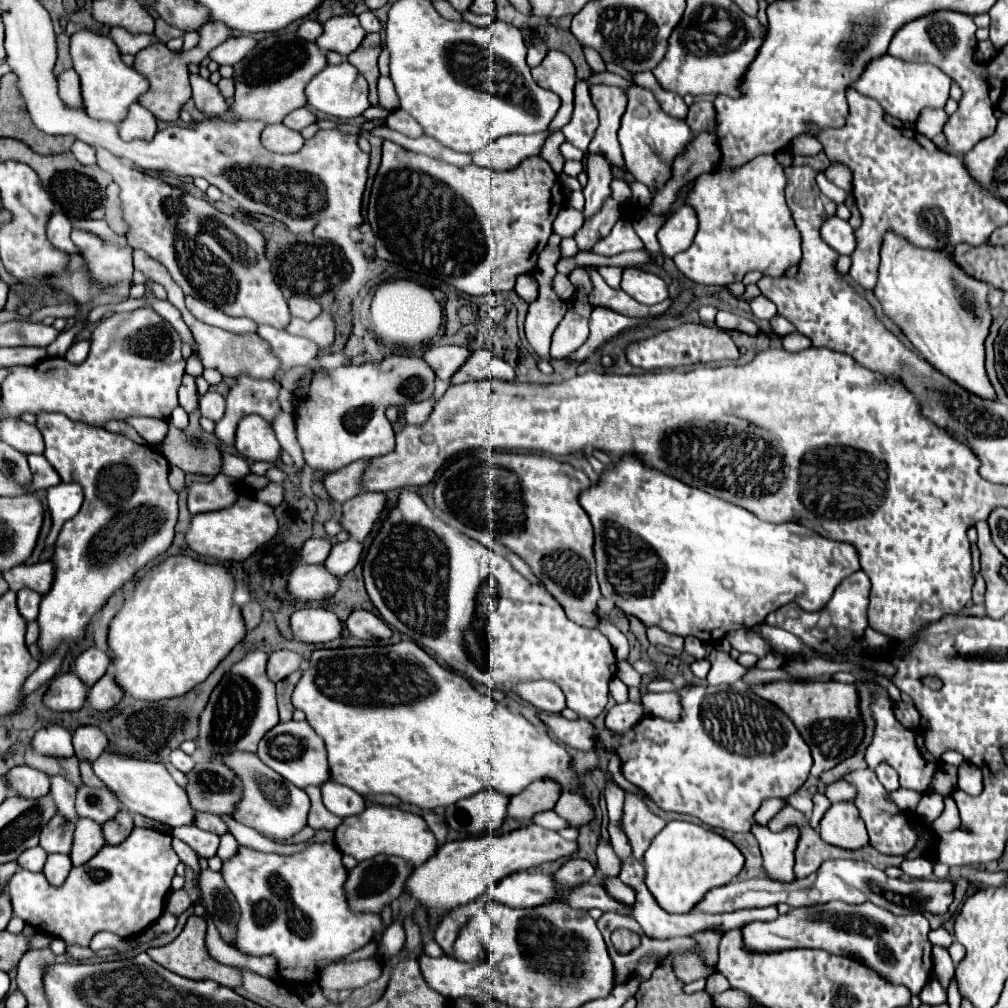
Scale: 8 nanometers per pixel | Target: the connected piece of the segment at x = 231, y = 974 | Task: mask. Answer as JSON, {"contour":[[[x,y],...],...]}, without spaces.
{"contour":[[[190,916],[184,930],[180,932],[180,936],[162,946],[162,948],[148,948],[148,956],[158,962],[160,966],[168,968],[170,972],[178,974],[178,976],[184,976],[184,978],[192,978],[192,980],[214,980],[214,982],[220,982],[220,986],[230,986],[230,988],[236,988],[242,984],[240,980],[240,972],[232,966],[224,966],[220,962],[216,962],[214,958],[210,958],[208,950],[206,950],[206,944],[204,944],[204,936],[206,936],[206,922],[204,918],[200,916]]]}

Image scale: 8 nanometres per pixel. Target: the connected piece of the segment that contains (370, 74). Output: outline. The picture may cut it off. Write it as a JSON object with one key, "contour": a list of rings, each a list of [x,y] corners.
{"contour":[[[366,34],[366,38],[362,40],[360,48],[356,48],[350,56],[348,56],[348,62],[366,78],[368,82],[368,90],[370,90],[370,102],[372,106],[378,104],[378,94],[376,94],[376,82],[378,82],[378,54],[380,54],[380,36],[378,34]]]}

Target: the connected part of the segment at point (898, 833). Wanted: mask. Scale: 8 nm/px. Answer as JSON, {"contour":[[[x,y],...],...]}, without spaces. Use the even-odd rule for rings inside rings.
{"contour":[[[866,768],[866,770],[856,770],[856,772],[850,772],[846,776],[842,776],[844,782],[852,784],[856,788],[856,798],[850,800],[858,812],[860,812],[860,818],[864,820],[866,824],[866,830],[868,830],[868,836],[870,836],[870,846],[876,848],[878,852],[882,854],[896,854],[896,856],[906,856],[908,852],[912,852],[916,846],[918,846],[918,840],[924,838],[926,840],[926,848],[924,852],[932,858],[936,858],[936,832],[934,828],[930,828],[928,824],[920,824],[918,828],[914,826],[916,824],[916,814],[912,812],[904,812],[898,808],[898,804],[888,796],[888,792],[884,790],[884,786],[880,784],[878,776],[874,774],[874,770]],[[920,832],[924,832],[924,836],[920,836]]]}

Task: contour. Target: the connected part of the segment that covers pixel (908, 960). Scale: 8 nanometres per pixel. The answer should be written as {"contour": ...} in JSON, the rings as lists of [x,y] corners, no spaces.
{"contour":[[[826,902],[820,906],[820,910],[822,916],[828,918],[828,922],[818,916],[818,904],[810,908],[792,908],[788,914],[780,914],[778,918],[768,922],[748,922],[740,928],[744,948],[754,954],[776,954],[794,948],[818,948],[836,956],[850,956],[866,964],[890,984],[906,986],[914,996],[928,984],[932,972],[932,946],[928,942],[930,924],[926,916],[894,916],[892,912],[870,902],[856,906],[846,902]]]}

